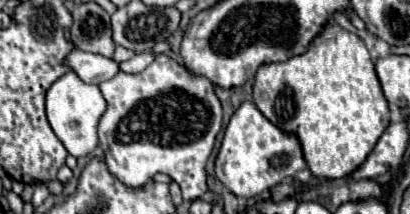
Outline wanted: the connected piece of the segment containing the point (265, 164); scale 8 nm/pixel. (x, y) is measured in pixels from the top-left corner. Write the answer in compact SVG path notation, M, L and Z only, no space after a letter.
M243 102L229 120L223 136L221 150L215 160L217 178L239 198L255 198L277 186L283 180L293 178L297 172L305 170L307 162L303 158L301 142L295 134L287 134L275 124L271 124L253 102Z

